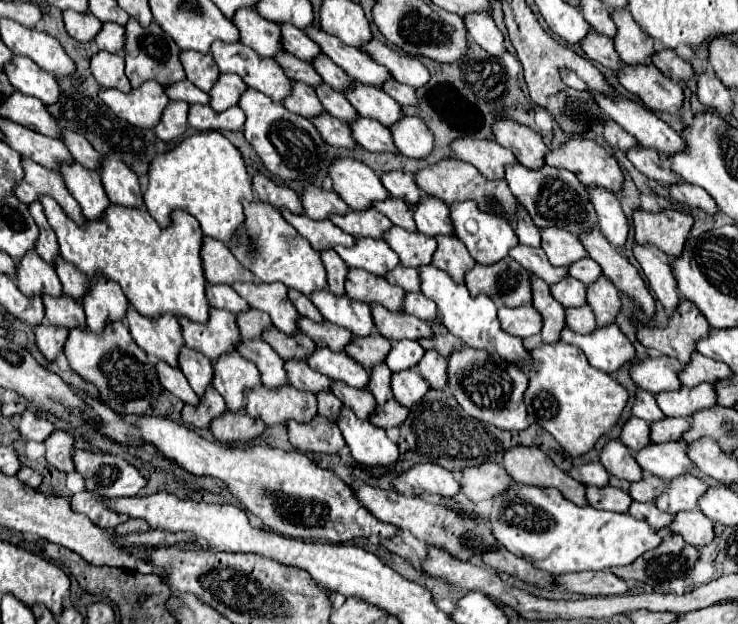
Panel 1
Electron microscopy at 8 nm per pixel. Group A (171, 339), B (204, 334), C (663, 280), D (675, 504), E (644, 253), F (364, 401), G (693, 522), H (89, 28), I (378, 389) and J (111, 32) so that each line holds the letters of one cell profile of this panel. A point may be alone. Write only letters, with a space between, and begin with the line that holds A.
A
B
C E
D
F
G
H
I
J

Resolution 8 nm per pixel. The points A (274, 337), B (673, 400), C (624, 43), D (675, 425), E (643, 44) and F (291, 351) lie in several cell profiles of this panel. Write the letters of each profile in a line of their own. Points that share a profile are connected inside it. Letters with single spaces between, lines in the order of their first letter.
A F
B
C E
D

